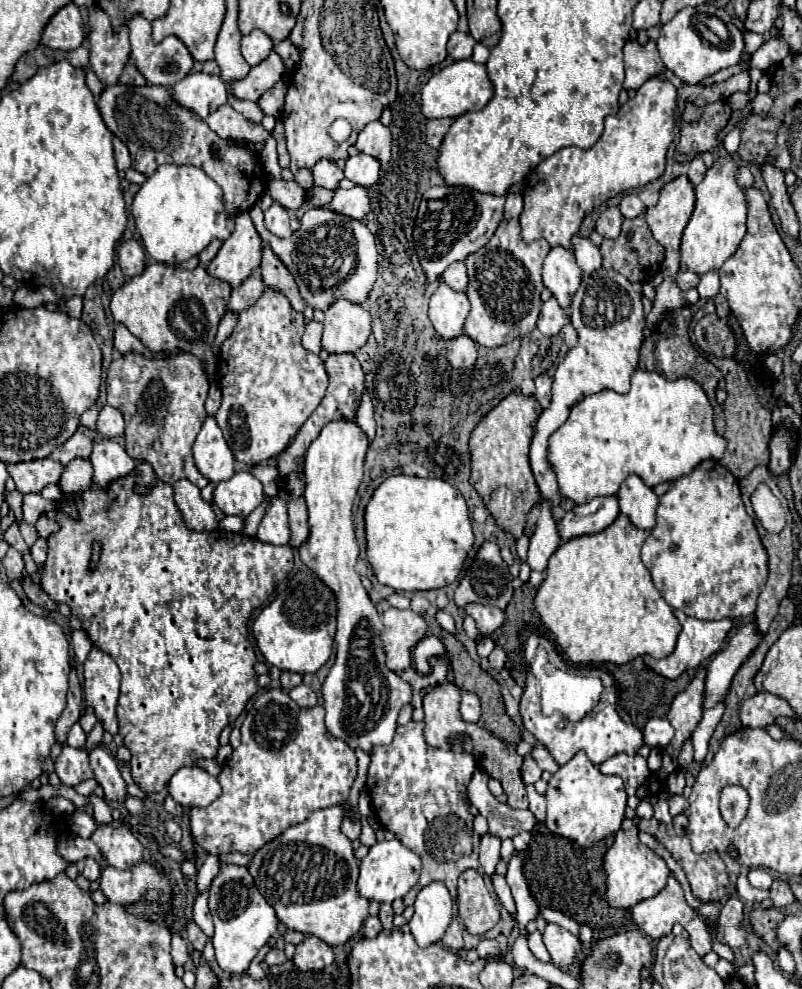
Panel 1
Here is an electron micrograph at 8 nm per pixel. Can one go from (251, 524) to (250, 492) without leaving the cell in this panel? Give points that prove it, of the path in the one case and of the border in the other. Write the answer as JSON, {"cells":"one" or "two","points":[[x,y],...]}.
{"cells":"two","points":[[244,518],[248,517],[248,515],[250,515],[250,513],[252,513],[252,511],[256,509],[256,507],[259,507],[267,499],[267,497]]}

